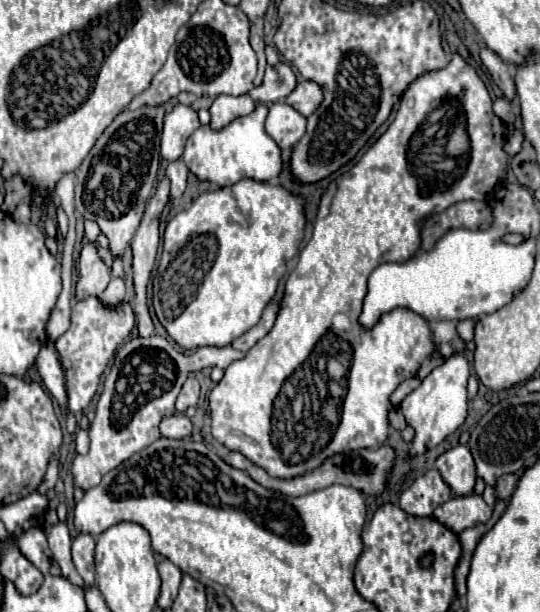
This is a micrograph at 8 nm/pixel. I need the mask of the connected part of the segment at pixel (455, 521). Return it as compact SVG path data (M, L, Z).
M478 494L454 496L452 500L440 504L434 512L434 518L440 520L446 528L452 528L452 532L456 534L460 534L470 526L488 522L490 516L492 516L492 508Z

